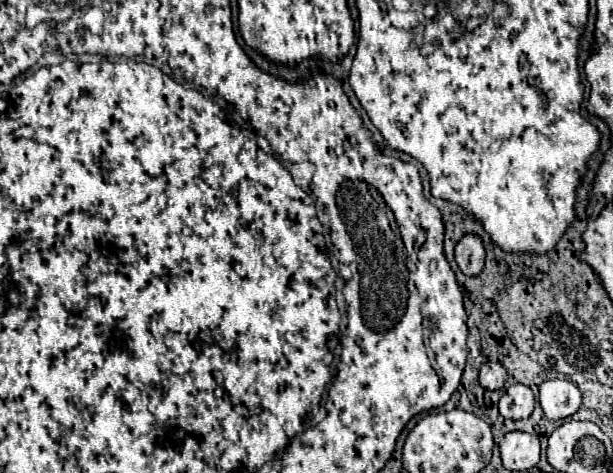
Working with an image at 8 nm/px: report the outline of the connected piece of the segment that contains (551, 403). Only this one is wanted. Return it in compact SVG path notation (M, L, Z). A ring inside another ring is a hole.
M566 378L546 380L540 384L540 406L550 420L568 418L578 412L582 404L582 392Z

